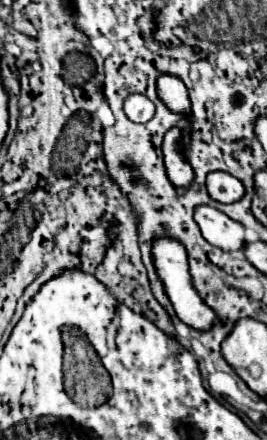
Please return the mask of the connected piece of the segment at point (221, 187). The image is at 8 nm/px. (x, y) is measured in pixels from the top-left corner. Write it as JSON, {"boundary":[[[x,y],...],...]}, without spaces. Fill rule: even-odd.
{"boundary":[[[222,171],[210,173],[206,179],[206,187],[210,197],[220,203],[236,203],[240,201],[240,197],[244,197],[244,191],[246,191],[240,179]]]}

